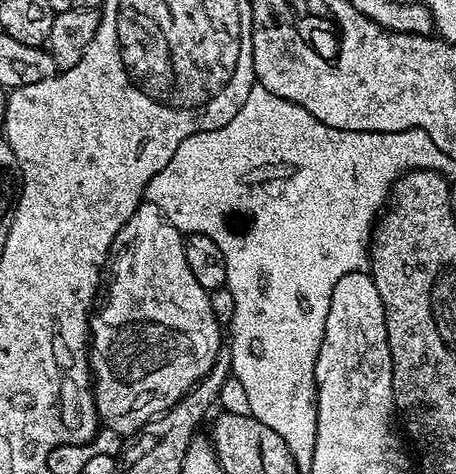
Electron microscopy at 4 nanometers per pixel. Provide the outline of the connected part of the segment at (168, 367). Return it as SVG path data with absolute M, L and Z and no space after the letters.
M140 203L130 222L116 236L118 251L110 264L112 285L100 316L90 320L90 363L94 373L99 423L120 436L131 437L145 424L172 408L214 366L222 350L222 326L210 310L209 289L203 288L186 262L185 237L158 206Z

